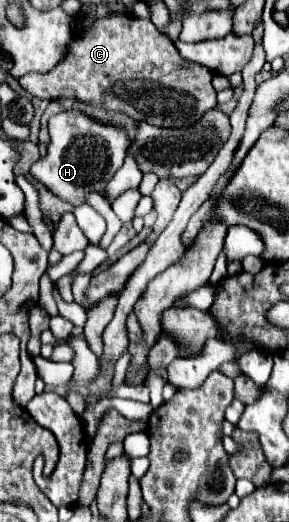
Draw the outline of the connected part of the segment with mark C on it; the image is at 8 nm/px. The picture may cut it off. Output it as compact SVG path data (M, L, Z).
M109 16L99 20L89 32L75 32L65 60L55 66L49 74L27 74L19 84L29 94L61 94L61 98L85 98L103 104L109 110L123 112L139 122L147 122L163 128L181 128L197 122L207 110L211 110L215 100L215 90L211 86L211 72L199 64L185 62L175 44L163 36L151 20L139 20L135 16Z

